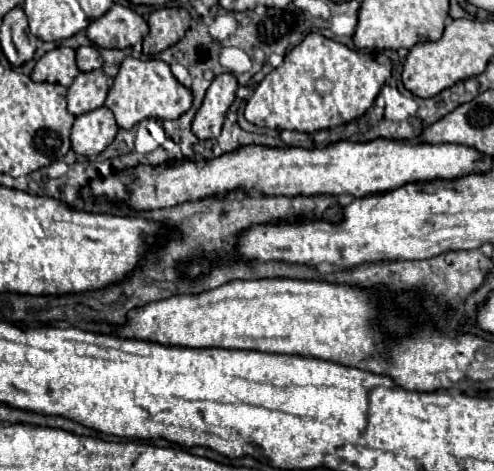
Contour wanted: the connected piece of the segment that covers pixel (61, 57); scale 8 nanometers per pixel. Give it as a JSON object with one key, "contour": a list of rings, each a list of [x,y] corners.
{"contour":[[[58,46],[46,52],[34,66],[32,80],[34,82],[56,82],[62,86],[70,86],[78,76],[76,54],[68,46]]]}

